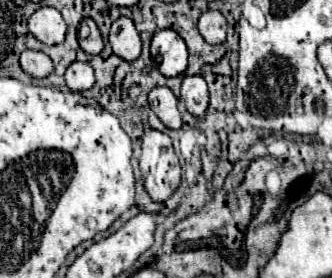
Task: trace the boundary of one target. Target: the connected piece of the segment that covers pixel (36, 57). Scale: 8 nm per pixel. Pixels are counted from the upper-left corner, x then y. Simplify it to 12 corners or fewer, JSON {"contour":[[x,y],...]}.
{"contour":[[42,51],[20,55],[22,71],[46,79],[54,71],[52,59]]}

